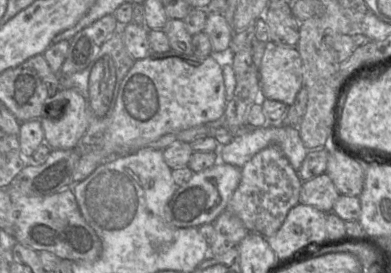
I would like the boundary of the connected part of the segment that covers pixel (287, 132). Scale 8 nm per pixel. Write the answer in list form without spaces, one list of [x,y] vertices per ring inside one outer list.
[[[267,124],[236,133],[229,144],[220,146],[218,159],[241,168],[268,146],[277,146],[297,172],[309,151],[300,137],[298,126]]]

